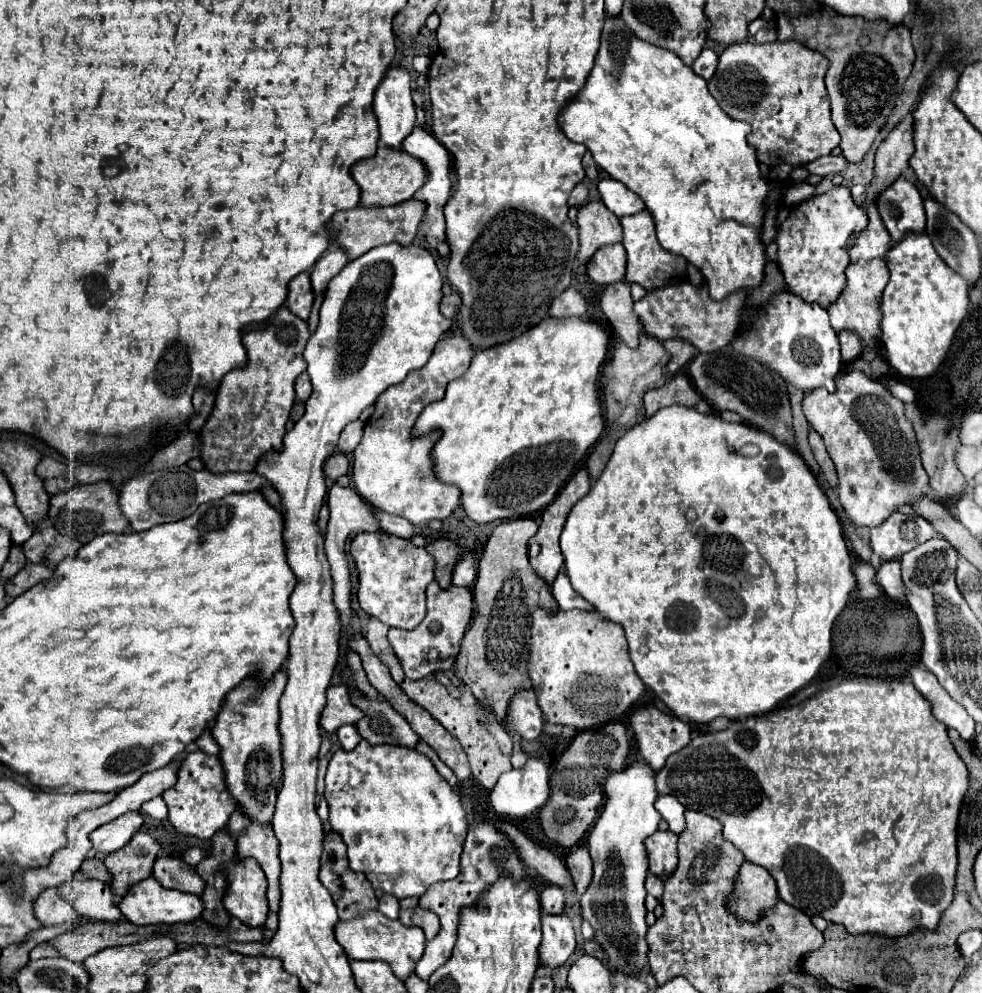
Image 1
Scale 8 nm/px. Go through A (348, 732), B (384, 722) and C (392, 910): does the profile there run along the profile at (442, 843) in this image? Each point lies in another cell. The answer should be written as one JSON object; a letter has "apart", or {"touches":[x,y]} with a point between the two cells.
{"A":{"touches":[350,750]},"B":{"touches":[387,744]},"C":{"touches":[392,895]}}

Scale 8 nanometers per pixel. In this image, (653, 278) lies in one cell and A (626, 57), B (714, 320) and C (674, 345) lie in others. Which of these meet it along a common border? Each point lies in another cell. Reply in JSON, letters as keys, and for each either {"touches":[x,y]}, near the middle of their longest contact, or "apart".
{"A":{"touches":[658,240]},"B":{"touches":[667,285]},"C":"apart"}

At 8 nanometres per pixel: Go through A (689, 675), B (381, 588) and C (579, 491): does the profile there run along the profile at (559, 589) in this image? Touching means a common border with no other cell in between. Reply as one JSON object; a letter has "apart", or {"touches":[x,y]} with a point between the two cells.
{"A":{"touches":[577,591]},"B":"apart","C":{"touches":[555,577]}}

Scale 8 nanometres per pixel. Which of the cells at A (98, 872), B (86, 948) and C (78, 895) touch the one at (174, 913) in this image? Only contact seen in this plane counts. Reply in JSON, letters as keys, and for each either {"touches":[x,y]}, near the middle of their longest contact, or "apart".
{"A":"apart","B":{"touches":[130,922]},"C":{"touches":[119,910]}}

